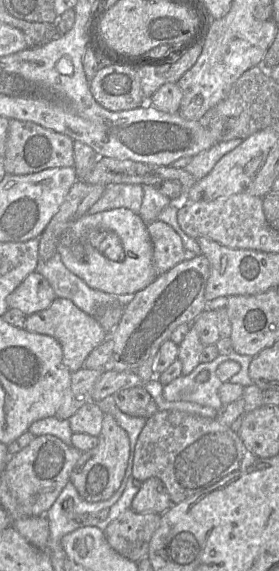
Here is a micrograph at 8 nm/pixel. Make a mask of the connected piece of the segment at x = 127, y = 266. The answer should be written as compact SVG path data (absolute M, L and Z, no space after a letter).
M126 208L85 214L60 236L57 253L64 266L90 288L128 299L158 277L146 226L138 214Z

